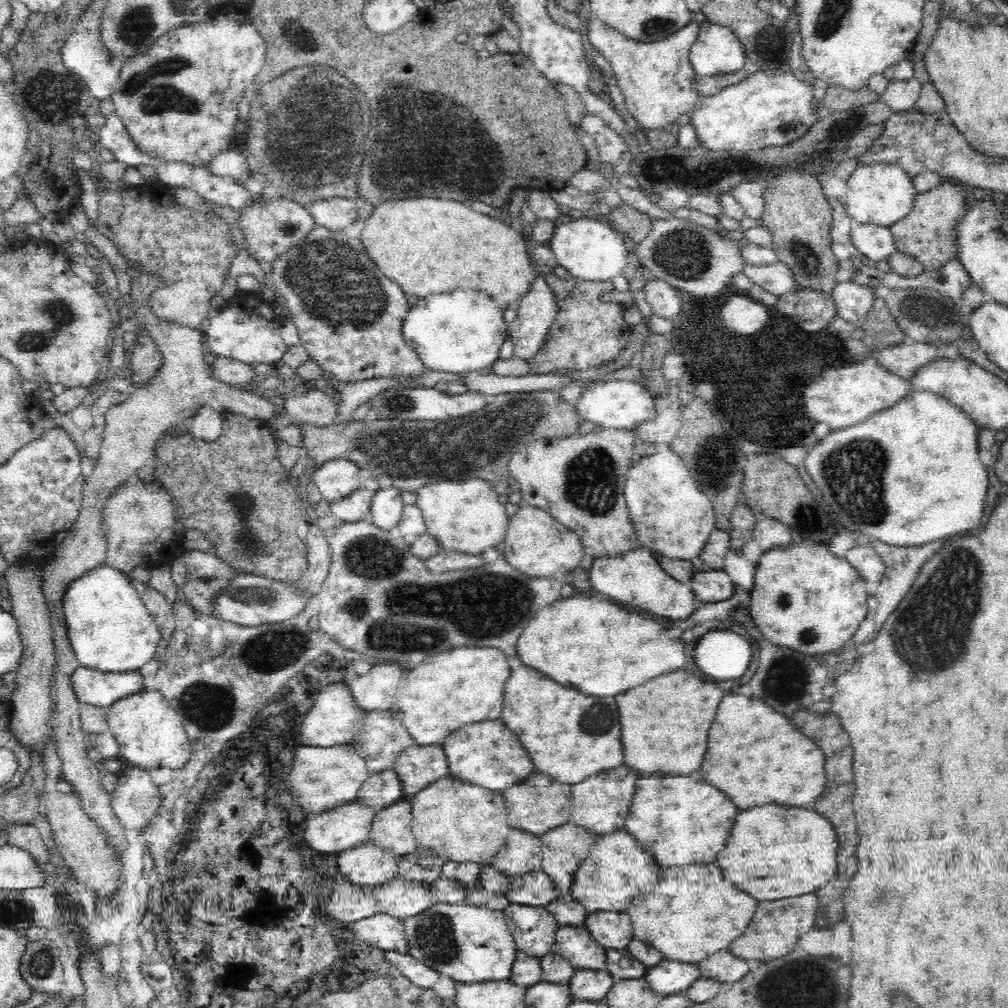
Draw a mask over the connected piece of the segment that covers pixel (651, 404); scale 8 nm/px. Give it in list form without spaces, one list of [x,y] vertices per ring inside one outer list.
[[[603,380],[589,386],[577,402],[578,413],[596,426],[610,429],[636,430],[641,423],[654,422],[657,416],[654,394],[639,381]]]

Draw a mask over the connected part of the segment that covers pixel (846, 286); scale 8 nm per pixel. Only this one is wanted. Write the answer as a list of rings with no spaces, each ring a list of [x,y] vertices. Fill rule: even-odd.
[[[854,280],[838,282],[832,296],[838,316],[854,324],[868,315],[876,300],[874,288],[854,283]]]

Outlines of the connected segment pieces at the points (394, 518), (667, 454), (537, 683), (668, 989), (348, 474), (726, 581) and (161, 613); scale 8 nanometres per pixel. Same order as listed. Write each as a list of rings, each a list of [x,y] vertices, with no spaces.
[[[379,489],[373,496],[369,519],[382,530],[389,531],[400,523],[404,507],[401,490]]]
[[[672,448],[656,449],[652,456],[642,458],[638,464],[634,464],[632,470],[628,472],[624,496],[626,496],[626,506],[628,506],[628,514],[630,514],[630,524],[636,532],[638,543],[649,548],[654,555],[667,559],[690,561],[702,554],[702,550],[708,544],[711,532],[716,529],[712,502],[706,498],[704,492],[698,490],[694,478],[690,476],[688,466]]]
[[[520,666],[510,672],[504,686],[504,708],[502,722],[510,730],[520,736],[522,744],[528,744],[532,754],[532,764],[538,772],[546,772],[558,782],[571,786],[586,780],[592,774],[602,770],[610,770],[622,764],[622,744],[620,744],[620,722],[618,722],[618,706],[614,698],[606,696],[586,696],[572,688],[564,688],[562,684],[542,676],[538,670]]]
[[[665,958],[658,966],[648,967],[644,977],[653,991],[668,996],[687,991],[702,976],[696,964]]]
[[[337,458],[325,462],[319,469],[316,469],[309,474],[312,479],[312,491],[313,493],[319,493],[320,497],[325,498],[327,501],[332,502],[345,496],[348,496],[354,490],[361,488],[360,486],[360,467],[354,463],[354,461]]]
[[[698,570],[689,583],[698,602],[722,602],[734,596],[736,583],[725,570]]]
[[[146,585],[140,587],[140,593],[147,611],[154,617],[161,632],[161,638],[168,641],[175,627],[175,616],[172,613],[173,605],[160,591]]]

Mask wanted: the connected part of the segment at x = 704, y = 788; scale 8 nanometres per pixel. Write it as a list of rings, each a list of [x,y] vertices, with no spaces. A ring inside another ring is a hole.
[[[692,776],[640,778],[638,790],[625,820],[625,830],[654,856],[658,866],[686,866],[714,862],[732,832],[738,808],[718,788]]]

